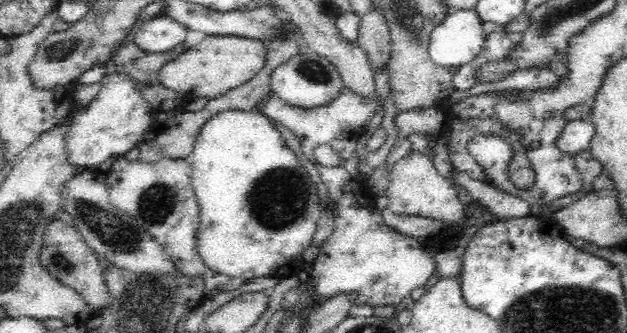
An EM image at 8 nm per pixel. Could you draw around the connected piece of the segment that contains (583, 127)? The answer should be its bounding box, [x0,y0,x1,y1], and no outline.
[556,118,595,156]

